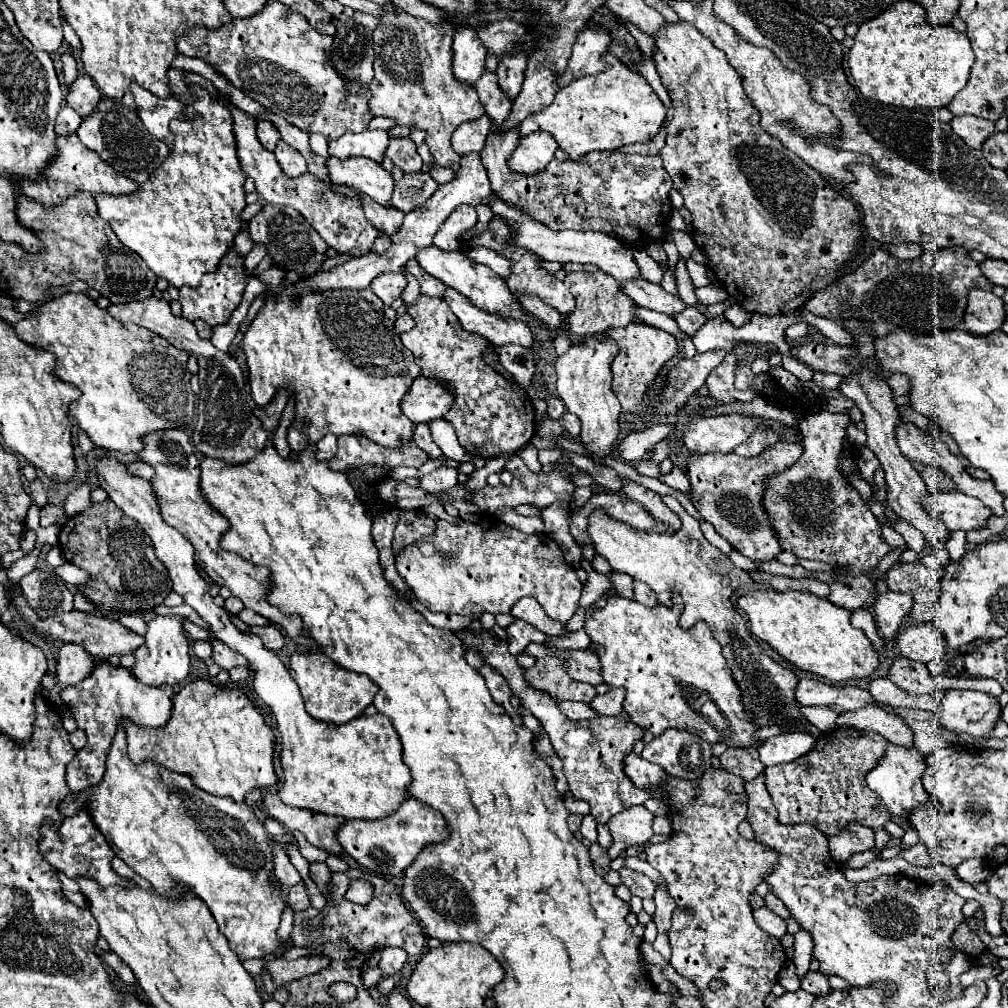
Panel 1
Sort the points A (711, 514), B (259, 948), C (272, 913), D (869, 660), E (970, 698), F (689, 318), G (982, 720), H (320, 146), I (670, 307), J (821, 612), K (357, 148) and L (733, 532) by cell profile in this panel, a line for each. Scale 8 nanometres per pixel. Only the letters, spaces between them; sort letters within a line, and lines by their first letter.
A L
B C
D J
E G
F
H
I
K

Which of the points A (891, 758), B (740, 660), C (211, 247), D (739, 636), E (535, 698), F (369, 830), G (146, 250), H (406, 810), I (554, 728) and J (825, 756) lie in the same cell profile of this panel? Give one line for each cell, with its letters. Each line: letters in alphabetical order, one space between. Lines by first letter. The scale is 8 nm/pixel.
A
B D
C G
E I
F H
J

